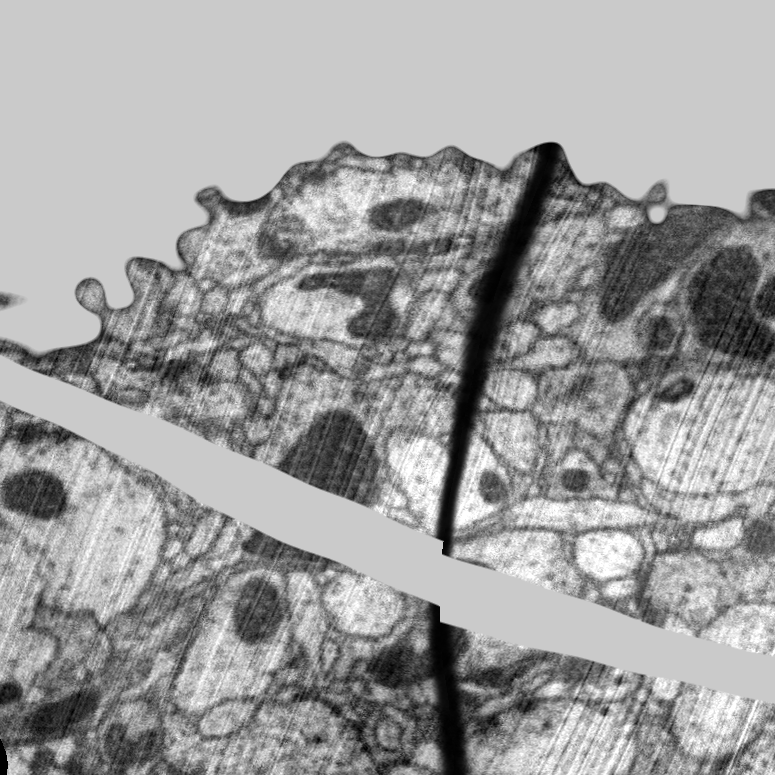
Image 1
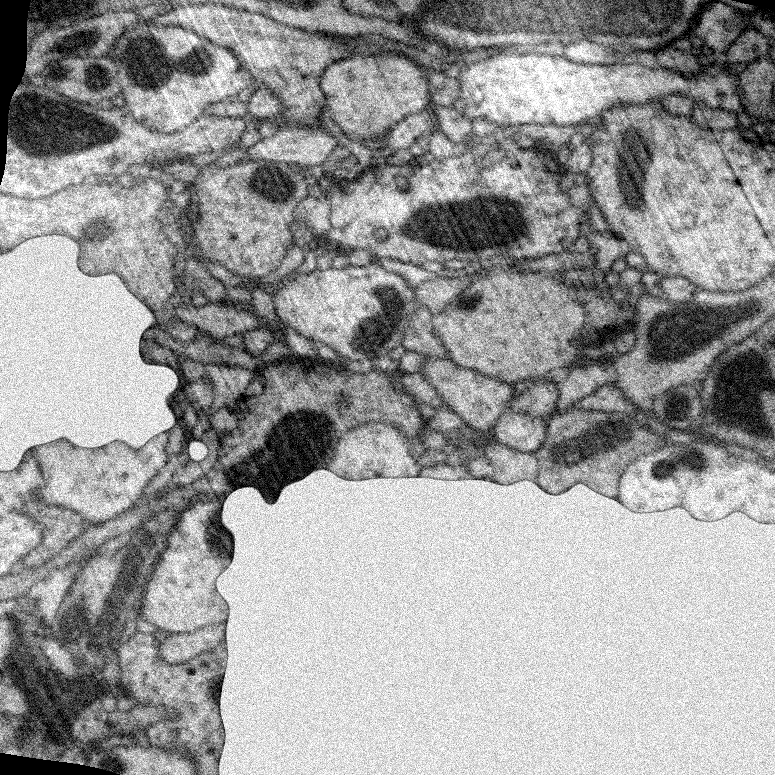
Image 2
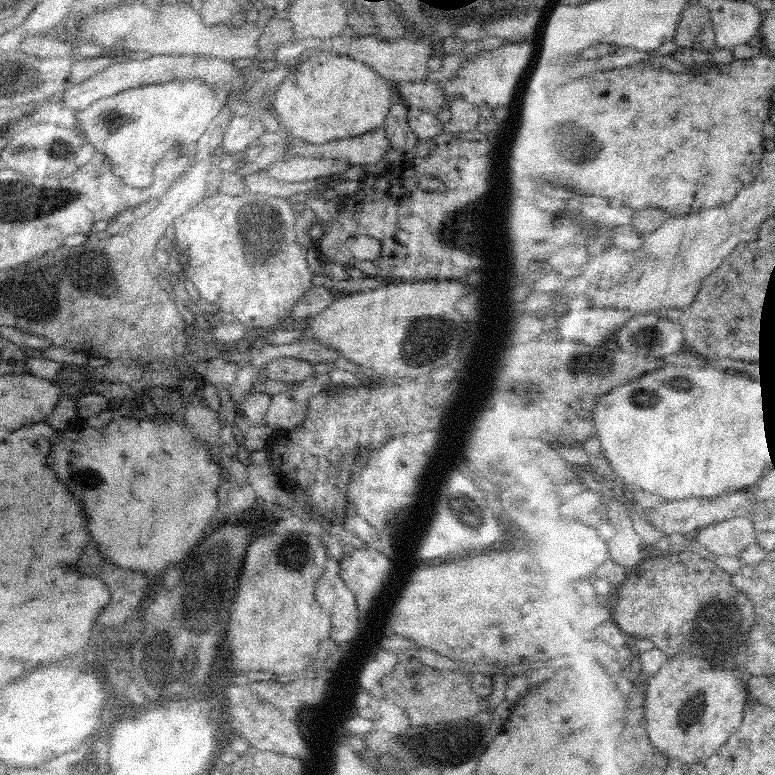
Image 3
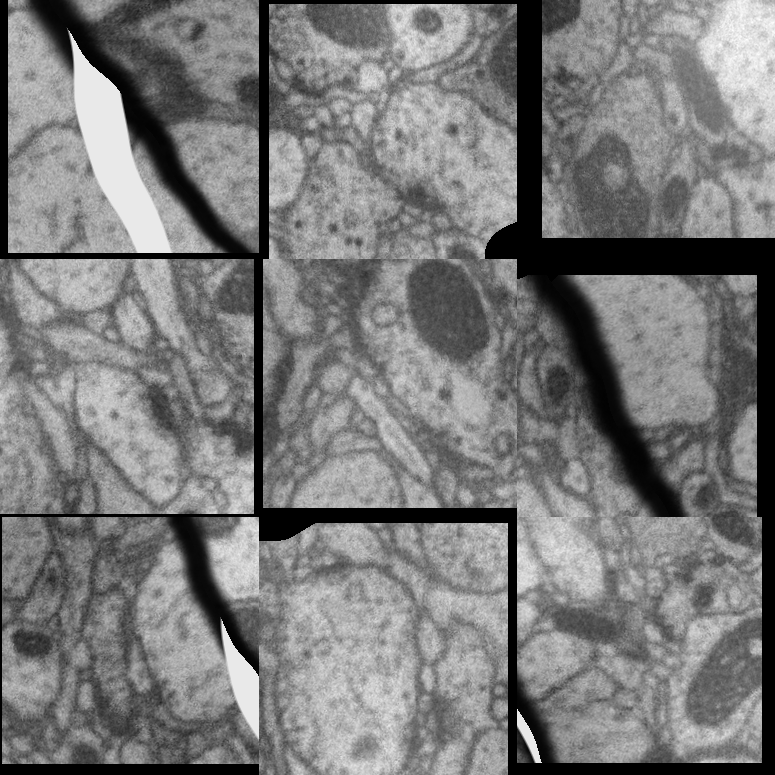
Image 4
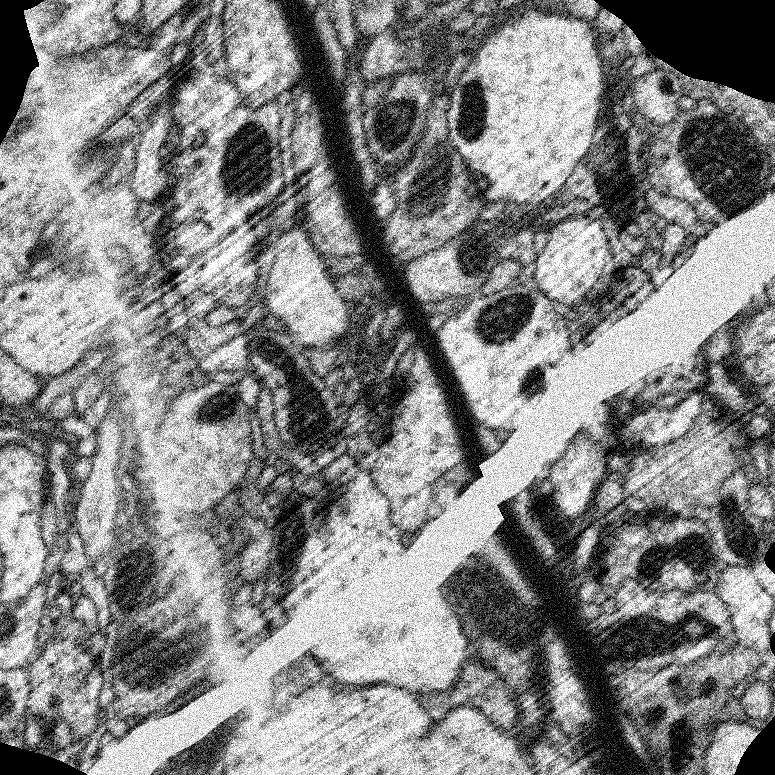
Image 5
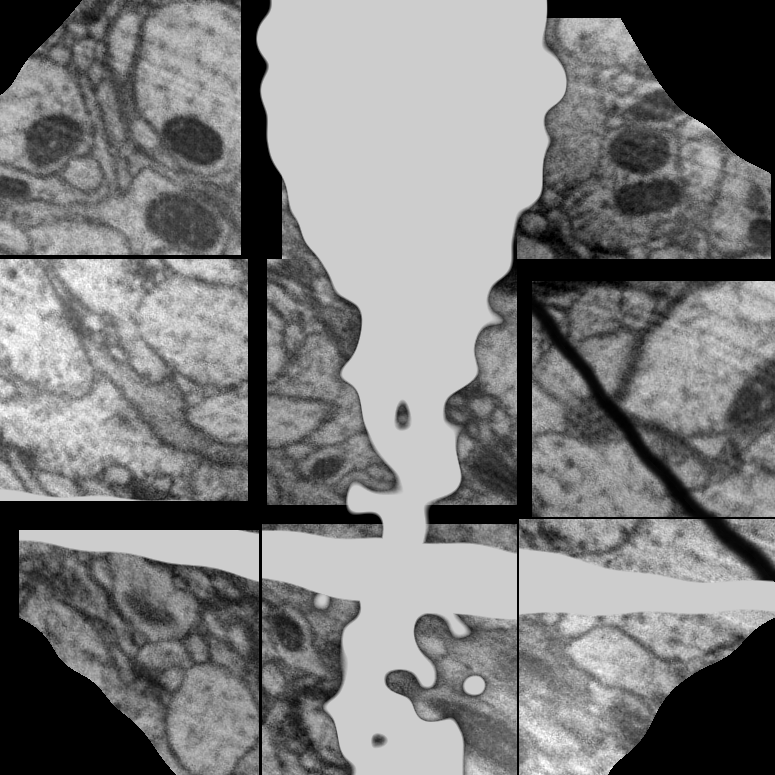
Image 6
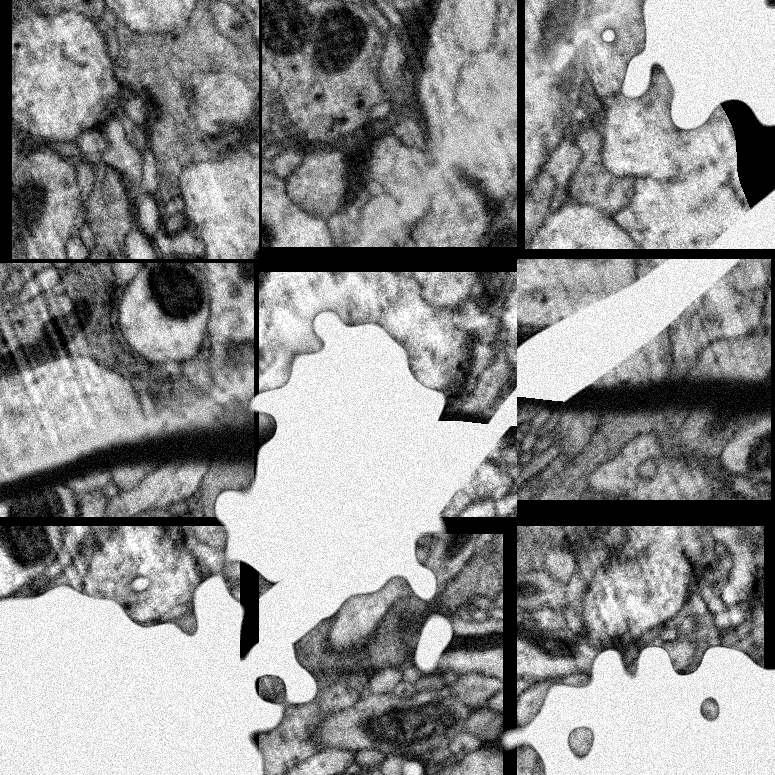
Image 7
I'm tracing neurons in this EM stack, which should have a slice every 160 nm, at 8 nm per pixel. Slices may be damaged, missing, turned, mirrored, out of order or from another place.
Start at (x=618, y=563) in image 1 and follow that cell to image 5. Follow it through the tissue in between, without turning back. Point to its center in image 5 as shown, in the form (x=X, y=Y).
(x=573, y=258)

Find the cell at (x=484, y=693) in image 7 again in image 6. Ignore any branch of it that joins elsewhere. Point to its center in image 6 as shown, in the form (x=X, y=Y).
(x=222, y=653)

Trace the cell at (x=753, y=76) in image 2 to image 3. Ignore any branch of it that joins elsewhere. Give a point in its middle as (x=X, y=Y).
(x=696, y=32)

